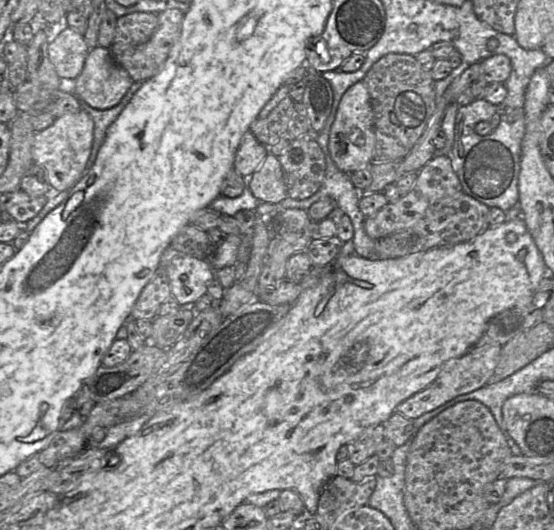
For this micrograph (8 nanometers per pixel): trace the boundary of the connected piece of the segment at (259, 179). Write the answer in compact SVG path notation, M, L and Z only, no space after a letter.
M272 153L267 154L248 181L252 194L261 202L280 204L288 196L282 166Z

